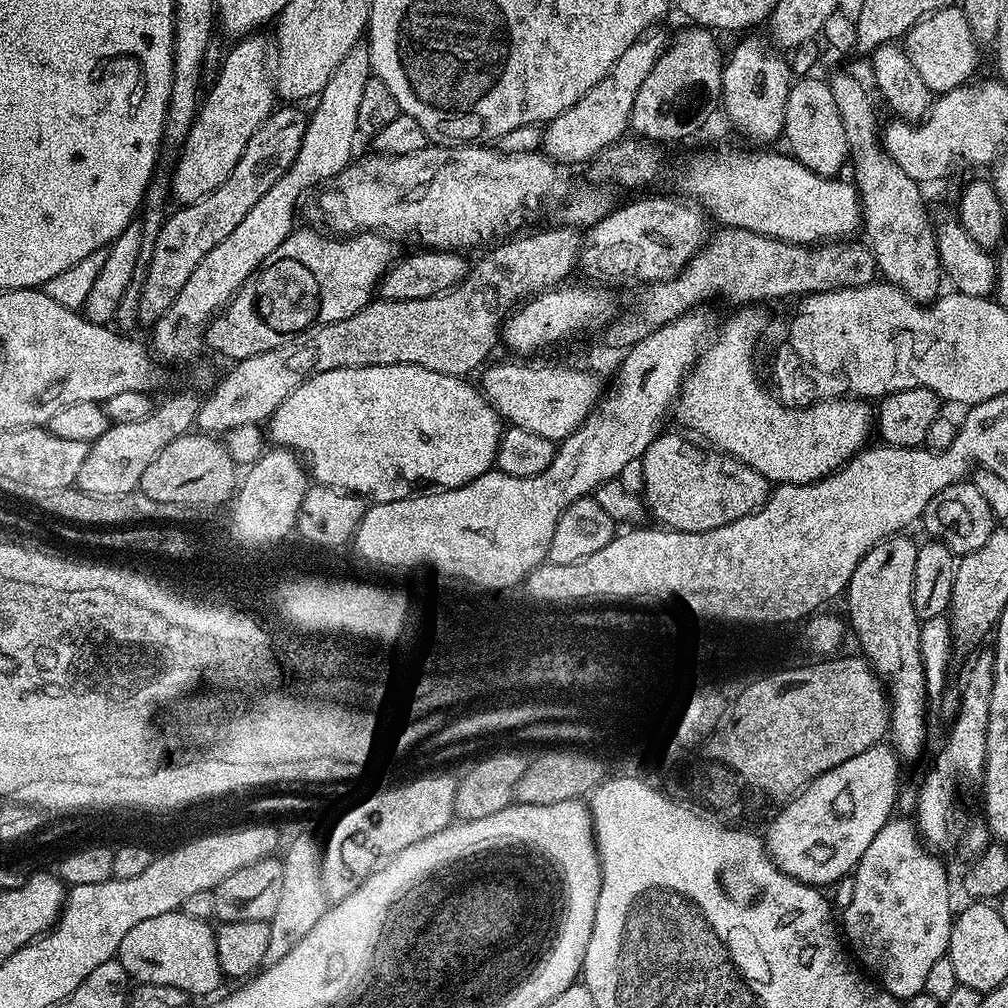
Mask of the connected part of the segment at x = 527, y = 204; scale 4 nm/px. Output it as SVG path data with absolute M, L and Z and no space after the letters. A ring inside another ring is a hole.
M429 146L405 156L371 155L353 159L323 189L320 212L333 233L379 232L392 238L405 236L428 250L483 249L497 238L519 233L524 219L534 215L540 203L560 184L561 169L543 151L506 154L492 146Z

